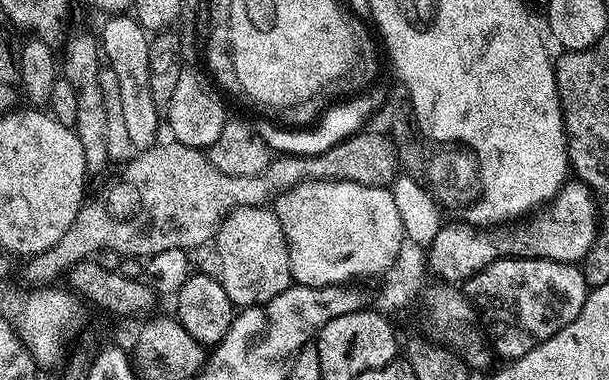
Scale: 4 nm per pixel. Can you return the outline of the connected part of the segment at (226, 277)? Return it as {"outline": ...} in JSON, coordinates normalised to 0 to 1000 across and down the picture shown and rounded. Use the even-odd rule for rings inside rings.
{"outline":[[[396,542],[373,561],[353,613],[350,663],[360,687],[358,724],[388,813],[440,800],[479,755],[478,692],[458,571],[438,542]]]}

